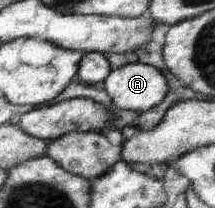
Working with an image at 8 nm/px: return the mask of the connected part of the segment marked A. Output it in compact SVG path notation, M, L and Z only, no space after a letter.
M144 63L109 70L103 81L104 90L120 109L147 111L168 93L166 78L156 67Z

